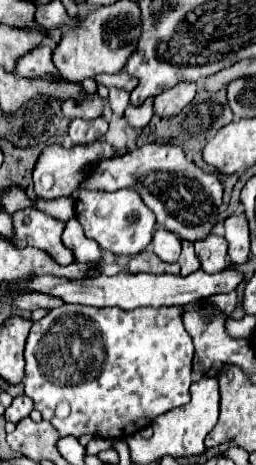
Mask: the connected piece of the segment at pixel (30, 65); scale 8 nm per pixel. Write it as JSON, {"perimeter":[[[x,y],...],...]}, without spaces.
{"perimeter":[[[42,42],[40,48],[34,48],[32,52],[26,52],[22,56],[20,62],[16,62],[16,74],[24,76],[24,78],[60,78],[60,74],[56,72],[52,60],[52,46],[48,42]]]}

